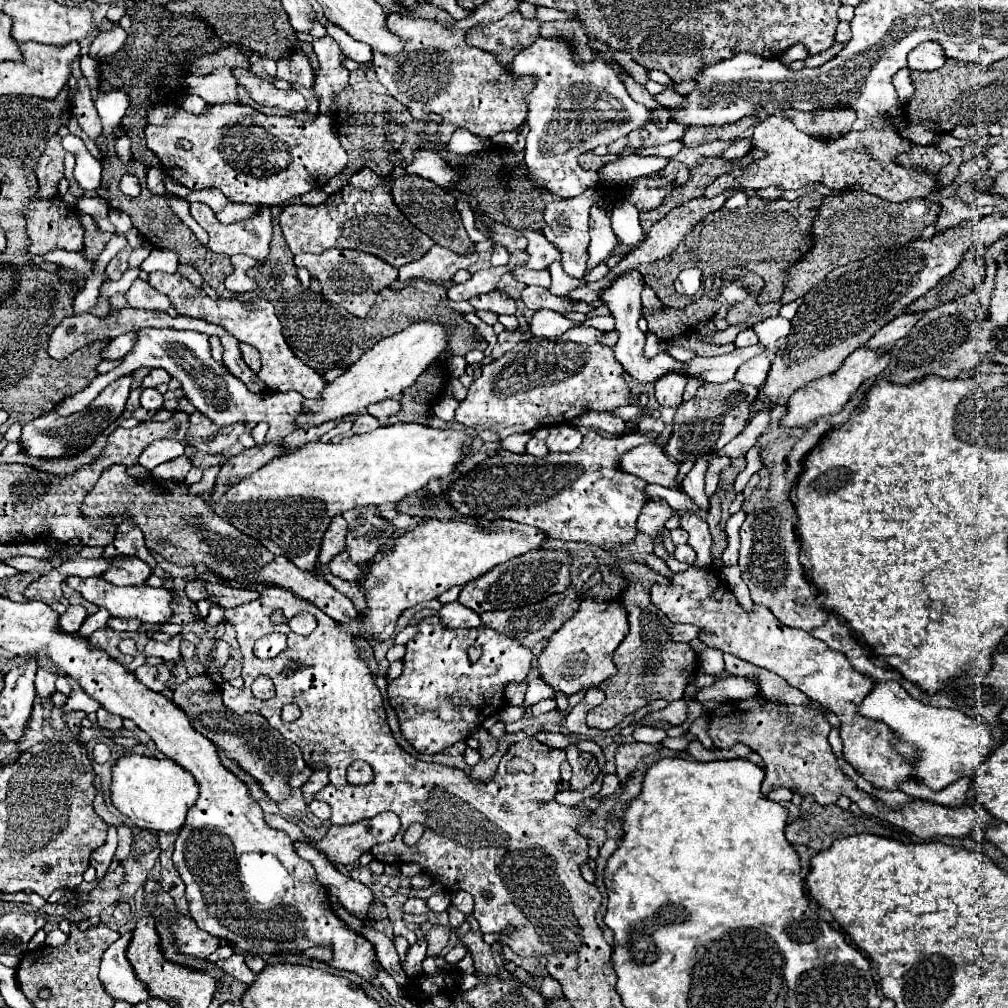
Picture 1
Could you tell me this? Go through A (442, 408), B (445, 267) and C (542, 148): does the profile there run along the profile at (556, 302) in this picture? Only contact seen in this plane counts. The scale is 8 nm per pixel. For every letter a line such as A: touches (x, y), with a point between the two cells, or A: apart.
A: apart
B: apart
C: apart

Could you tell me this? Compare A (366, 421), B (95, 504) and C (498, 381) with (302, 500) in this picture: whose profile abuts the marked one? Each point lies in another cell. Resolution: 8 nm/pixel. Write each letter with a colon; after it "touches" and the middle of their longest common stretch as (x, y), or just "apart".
A: touches (367, 432)
B: touches (259, 542)
C: touches (471, 431)

